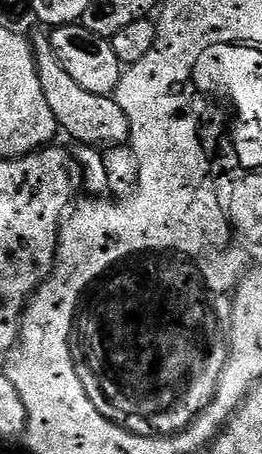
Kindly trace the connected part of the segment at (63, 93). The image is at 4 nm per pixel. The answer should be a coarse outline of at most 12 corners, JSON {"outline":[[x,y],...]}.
{"outline":[[34,38],[43,95],[78,144],[130,142],[116,98],[87,93]]}

